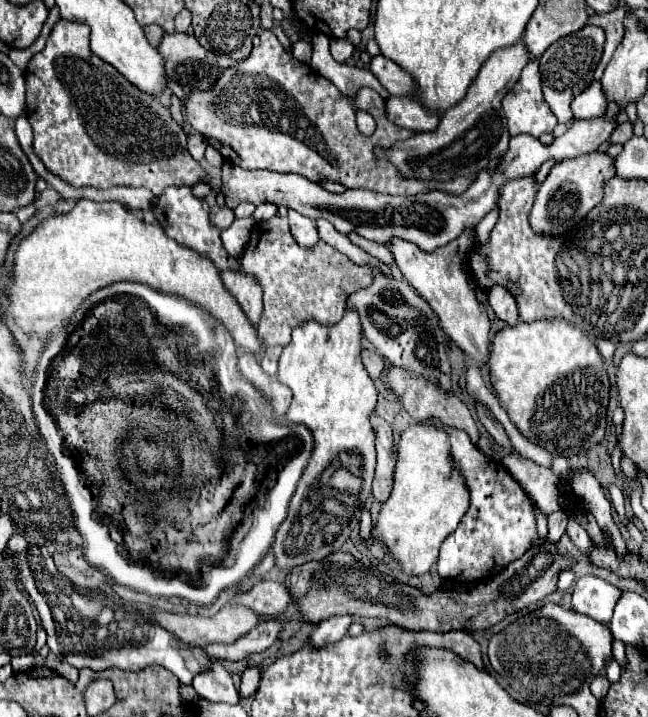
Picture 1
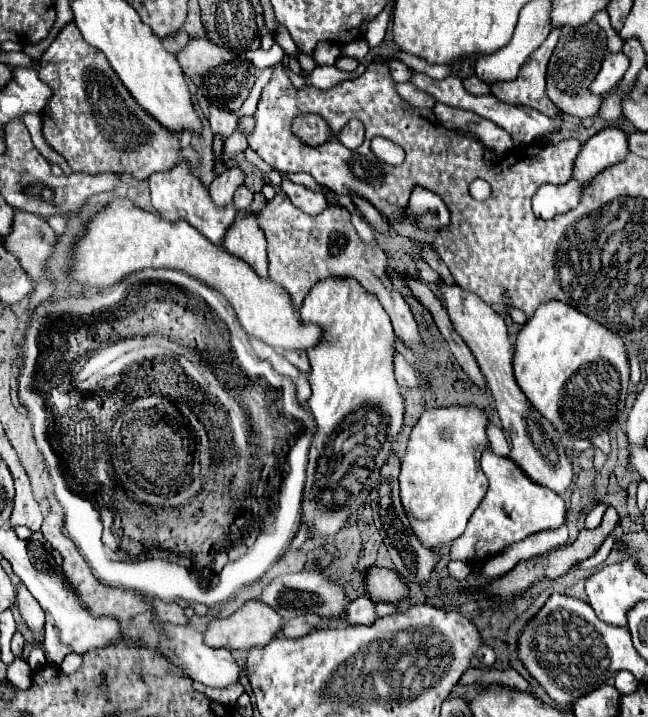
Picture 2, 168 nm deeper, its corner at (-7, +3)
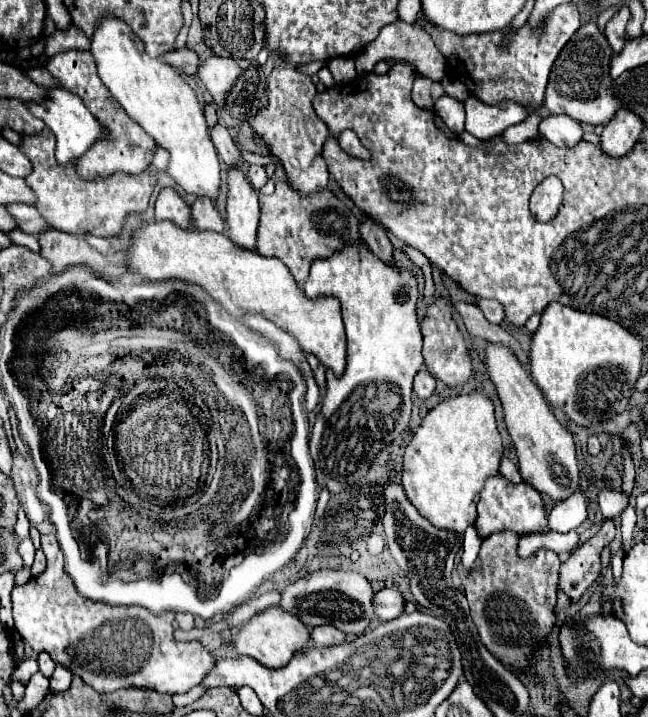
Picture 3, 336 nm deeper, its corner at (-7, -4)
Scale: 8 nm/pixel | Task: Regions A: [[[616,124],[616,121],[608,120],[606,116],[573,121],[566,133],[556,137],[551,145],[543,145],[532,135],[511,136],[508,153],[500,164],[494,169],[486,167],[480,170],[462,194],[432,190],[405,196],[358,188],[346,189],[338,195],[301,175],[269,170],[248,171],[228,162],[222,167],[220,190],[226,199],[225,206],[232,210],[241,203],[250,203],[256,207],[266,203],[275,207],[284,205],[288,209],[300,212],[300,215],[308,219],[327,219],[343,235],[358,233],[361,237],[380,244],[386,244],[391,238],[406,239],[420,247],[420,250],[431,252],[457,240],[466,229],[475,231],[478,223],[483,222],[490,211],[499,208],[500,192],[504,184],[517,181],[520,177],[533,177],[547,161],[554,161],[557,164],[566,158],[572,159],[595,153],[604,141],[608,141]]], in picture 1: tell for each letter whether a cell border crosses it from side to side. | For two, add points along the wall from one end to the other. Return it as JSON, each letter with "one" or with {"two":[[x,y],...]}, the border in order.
{"A":"one"}

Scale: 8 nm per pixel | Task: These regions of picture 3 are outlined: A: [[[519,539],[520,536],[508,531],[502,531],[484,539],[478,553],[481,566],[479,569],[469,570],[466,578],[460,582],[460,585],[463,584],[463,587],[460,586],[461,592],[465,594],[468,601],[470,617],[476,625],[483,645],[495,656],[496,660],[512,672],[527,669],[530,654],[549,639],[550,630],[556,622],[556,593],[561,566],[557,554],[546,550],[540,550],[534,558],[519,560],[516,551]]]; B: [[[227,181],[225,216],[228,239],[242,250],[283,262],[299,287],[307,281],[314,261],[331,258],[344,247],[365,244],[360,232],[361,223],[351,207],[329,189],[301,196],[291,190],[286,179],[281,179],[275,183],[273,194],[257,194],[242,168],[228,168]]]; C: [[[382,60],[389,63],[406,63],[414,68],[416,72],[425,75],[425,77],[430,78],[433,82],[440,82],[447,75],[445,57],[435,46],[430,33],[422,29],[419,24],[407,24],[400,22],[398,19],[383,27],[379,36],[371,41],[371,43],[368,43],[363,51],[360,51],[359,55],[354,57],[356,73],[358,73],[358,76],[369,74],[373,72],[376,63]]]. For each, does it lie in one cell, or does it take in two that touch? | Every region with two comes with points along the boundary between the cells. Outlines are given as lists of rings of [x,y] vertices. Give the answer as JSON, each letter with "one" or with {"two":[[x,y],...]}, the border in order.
{"A":"one","B":{"two":[[258,194],[259,220],[256,234],[256,251]]},"C":"one"}

